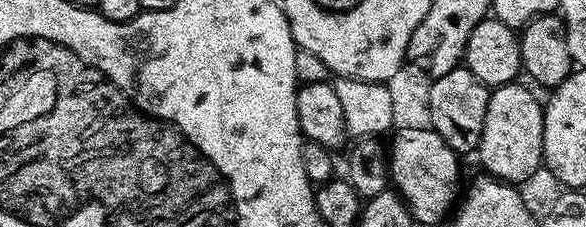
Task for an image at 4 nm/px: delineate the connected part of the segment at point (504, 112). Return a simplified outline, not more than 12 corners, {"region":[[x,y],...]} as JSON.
{"region":[[496,86],[477,159],[520,184],[543,166],[543,106]]}

